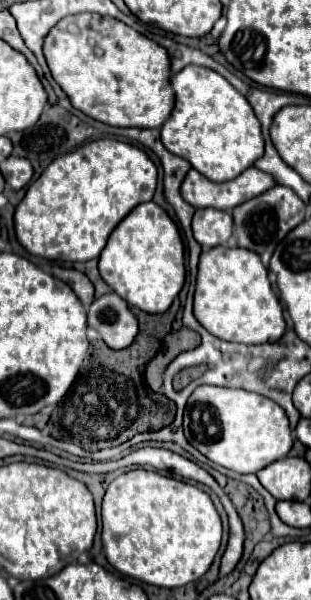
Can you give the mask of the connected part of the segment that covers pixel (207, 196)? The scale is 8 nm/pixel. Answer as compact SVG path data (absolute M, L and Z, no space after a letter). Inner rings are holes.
M250 167L242 171L240 177L224 183L214 183L196 169L190 169L184 177L180 193L184 201L192 207L212 207L230 211L236 205L264 193L268 187L274 187L274 179L256 167Z

